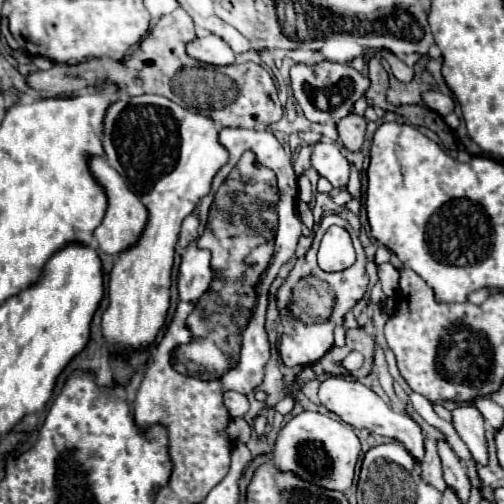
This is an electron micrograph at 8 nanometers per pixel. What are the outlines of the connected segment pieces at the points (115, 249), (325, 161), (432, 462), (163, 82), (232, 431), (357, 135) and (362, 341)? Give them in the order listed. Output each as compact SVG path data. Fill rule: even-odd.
M88 156L88 168L90 168L94 180L102 186L102 190L108 198L108 208L106 208L104 220L94 230L94 238L96 238L98 248L102 252L118 254L118 252L130 248L140 238L140 234L144 230L144 224L146 224L146 218L148 218L148 212L146 212L144 204L130 192L130 188L122 180L122 176L112 166L108 166L108 162L102 156Z
M318 142L312 146L312 166L320 176L328 178L334 188L344 188L348 184L348 160L334 142Z
M426 438L426 450L422 458L422 478L434 488L438 488L440 492L446 490L446 482L442 476L442 462L436 450L436 440L430 440L430 438Z
M180 8L180 10L174 10L168 16L162 16L158 20L158 24L152 26L152 30L142 40L140 48L136 50L136 54L132 54L130 60L116 62L116 60L110 60L110 58L92 58L92 60L76 64L76 66L54 64L46 72L30 74L28 84L32 88L40 90L40 92L46 92L46 94L80 94L80 92L86 92L86 90L94 90L104 82L110 82L110 84L116 84L122 94L128 94L128 96L158 94L158 96L164 96L164 98L168 98L172 102L178 102L180 106L188 108L188 104L182 96L174 96L172 78L182 68L190 68L192 66L190 62L196 62L194 58L190 58L186 54L186 44L192 42L194 38L196 38L196 34L194 34L192 18Z
M232 418L228 424L228 436L234 444L246 444L252 436L252 426L244 418Z
M348 114L346 118L338 120L338 138L344 148L350 152L358 152L364 144L364 132L366 132L366 120L358 114Z
M354 328L354 330L346 330L346 352L350 350L358 350L364 356L364 366L356 372L352 372L354 378L360 376L368 376L372 370L372 358L374 358L374 340L372 336L368 336L362 328Z

